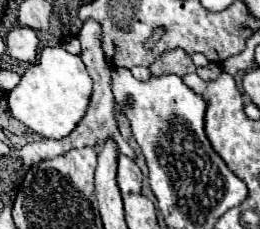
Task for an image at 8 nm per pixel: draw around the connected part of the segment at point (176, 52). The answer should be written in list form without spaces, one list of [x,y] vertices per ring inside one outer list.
[[[173,48],[173,50],[167,50],[163,52],[151,66],[149,66],[151,74],[167,74],[167,72],[173,72],[173,74],[179,74],[179,76],[185,76],[185,74],[191,74],[195,72],[195,64],[191,60],[191,56],[181,50],[181,48]]]

